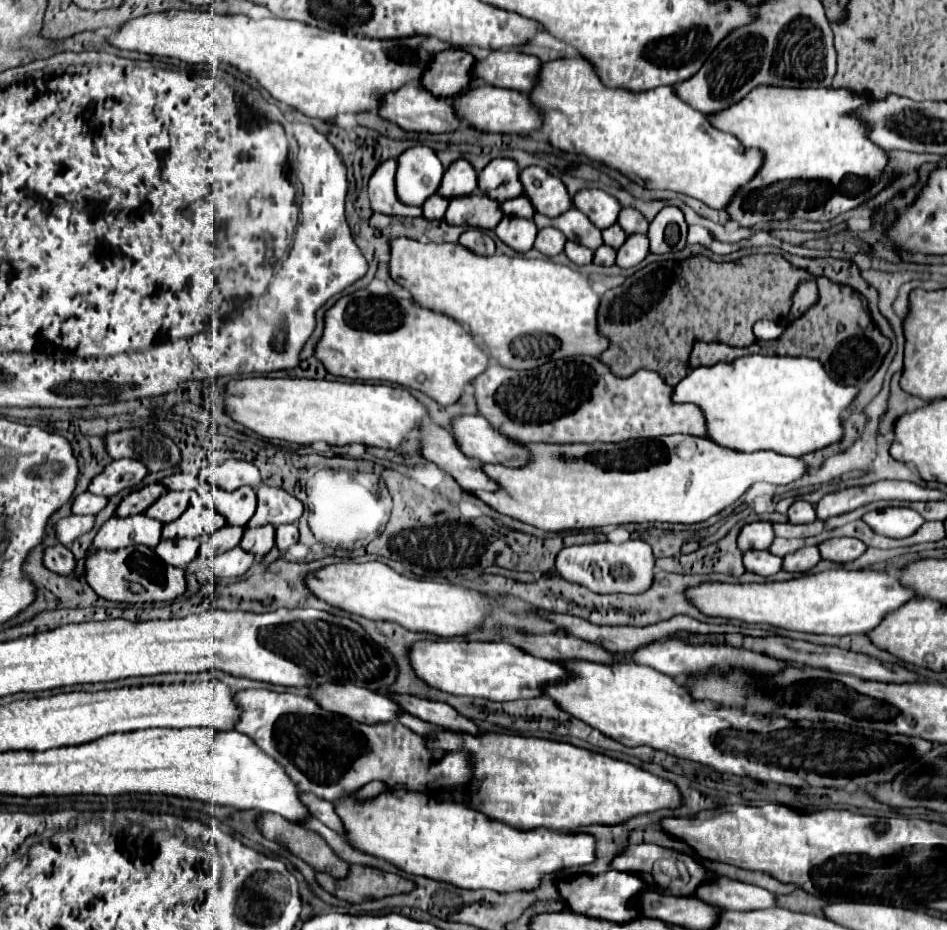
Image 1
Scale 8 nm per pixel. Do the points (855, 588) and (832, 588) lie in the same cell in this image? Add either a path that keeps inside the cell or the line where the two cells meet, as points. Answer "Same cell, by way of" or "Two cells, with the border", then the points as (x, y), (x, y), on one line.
Same cell, by way of (844, 589)

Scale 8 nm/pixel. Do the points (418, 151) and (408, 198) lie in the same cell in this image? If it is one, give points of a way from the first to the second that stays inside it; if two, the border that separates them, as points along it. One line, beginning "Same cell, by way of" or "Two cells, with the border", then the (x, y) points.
Same cell, by way of (406, 169)

